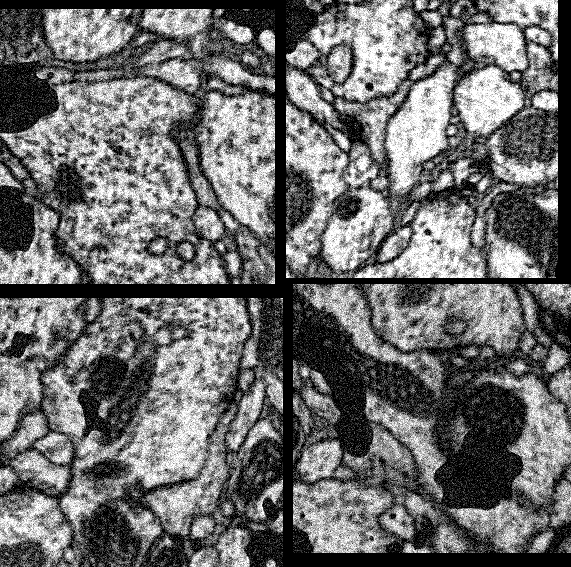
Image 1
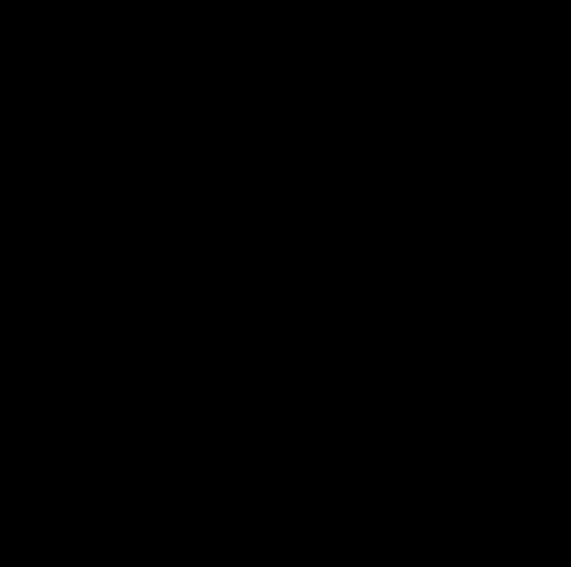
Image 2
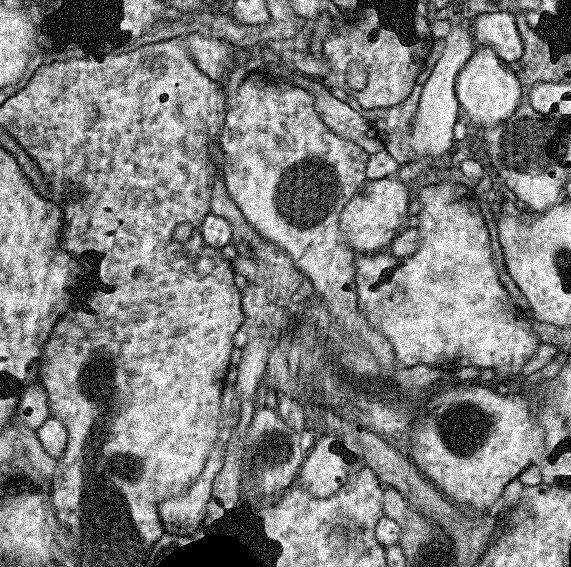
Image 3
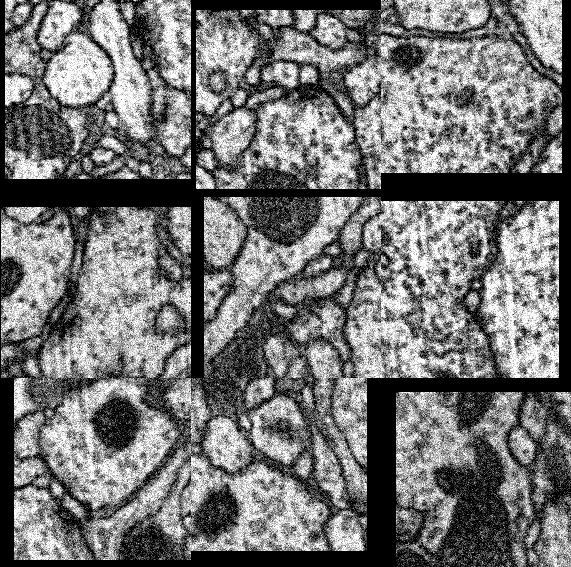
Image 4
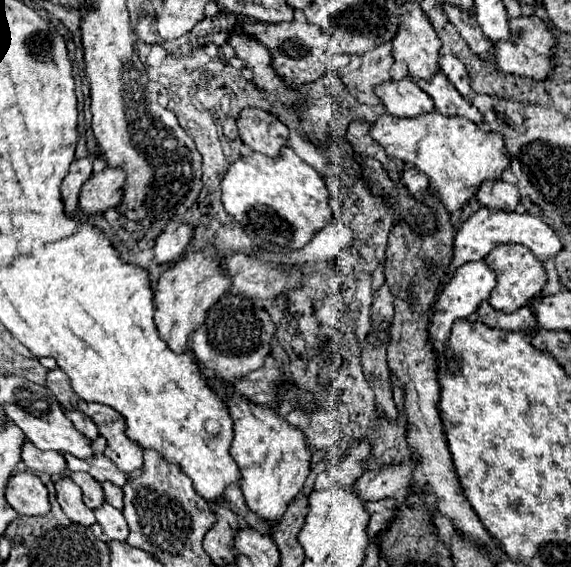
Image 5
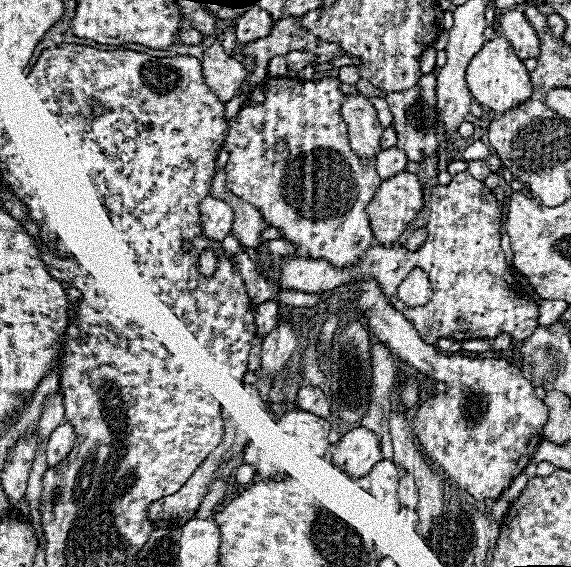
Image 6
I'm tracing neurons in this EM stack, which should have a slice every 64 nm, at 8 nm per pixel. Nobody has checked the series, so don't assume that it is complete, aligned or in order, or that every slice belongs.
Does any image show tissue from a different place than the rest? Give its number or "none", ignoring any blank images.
5

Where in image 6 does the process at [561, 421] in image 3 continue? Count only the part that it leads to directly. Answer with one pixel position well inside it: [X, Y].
[561, 426]

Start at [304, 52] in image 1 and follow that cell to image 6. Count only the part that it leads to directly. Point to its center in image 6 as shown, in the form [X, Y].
[298, 61]

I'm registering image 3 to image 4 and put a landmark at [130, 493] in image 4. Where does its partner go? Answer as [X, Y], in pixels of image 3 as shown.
[448, 494]

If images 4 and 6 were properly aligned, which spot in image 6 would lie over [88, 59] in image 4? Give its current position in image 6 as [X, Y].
[487, 68]

